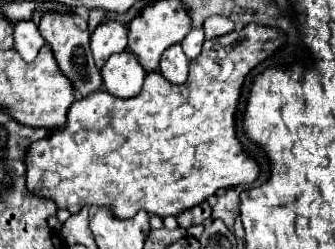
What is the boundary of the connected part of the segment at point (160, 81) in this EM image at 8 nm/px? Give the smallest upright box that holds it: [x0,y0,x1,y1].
[25,23,283,219]

